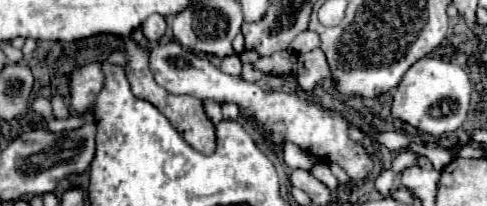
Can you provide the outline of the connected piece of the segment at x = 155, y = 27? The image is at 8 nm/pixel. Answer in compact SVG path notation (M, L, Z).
M150 16L142 24L142 32L152 44L158 44L166 34L166 18L164 16Z

